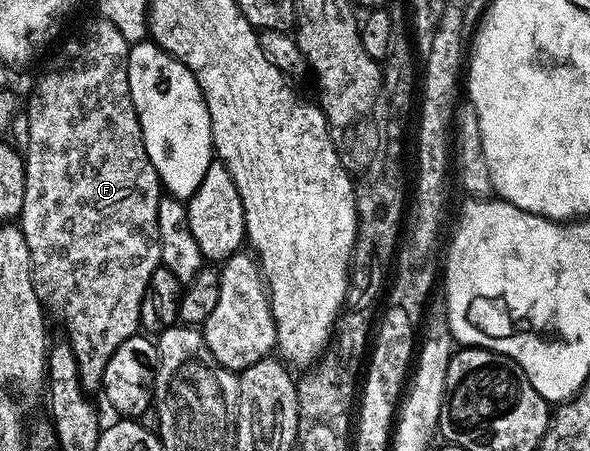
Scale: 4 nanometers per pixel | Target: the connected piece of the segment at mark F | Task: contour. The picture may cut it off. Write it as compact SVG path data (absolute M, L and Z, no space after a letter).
M95 19L77 37L72 37L60 49L56 57L56 66L32 89L32 98L26 101L26 112L29 117L30 145L22 153L24 159L24 198L18 224L26 239L26 247L30 247L30 263L32 264L32 282L40 304L49 314L60 320L64 328L63 336L68 346L74 351L74 359L78 359L78 375L82 387L89 391L99 390L104 383L106 363L110 363L110 355L118 351L126 339L137 336L140 329L140 304L146 295L146 287L150 283L150 275L161 268L160 232L158 231L158 203L162 196L160 176L154 171L154 163L150 163L150 155L146 155L146 147L142 139L142 127L136 114L136 108L130 95L128 82L128 51L130 42L124 38L122 31L103 19Z

